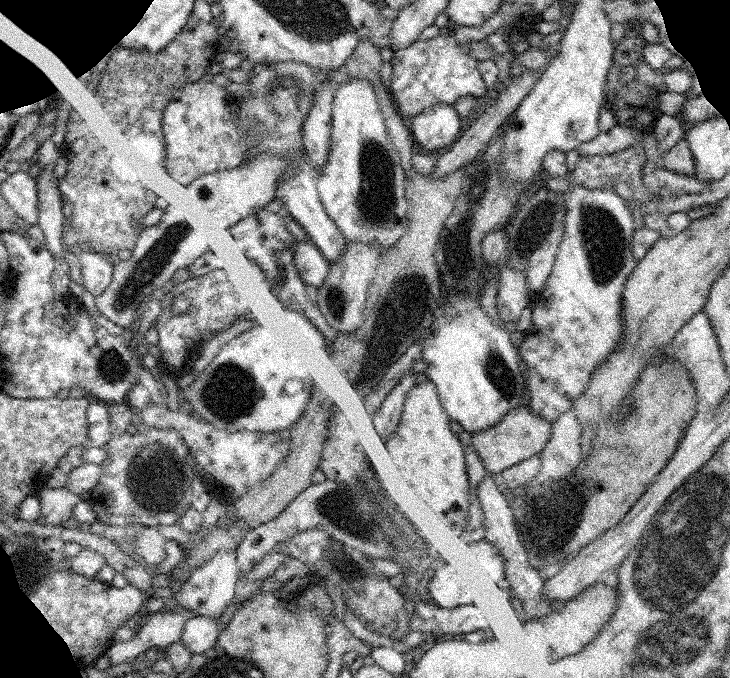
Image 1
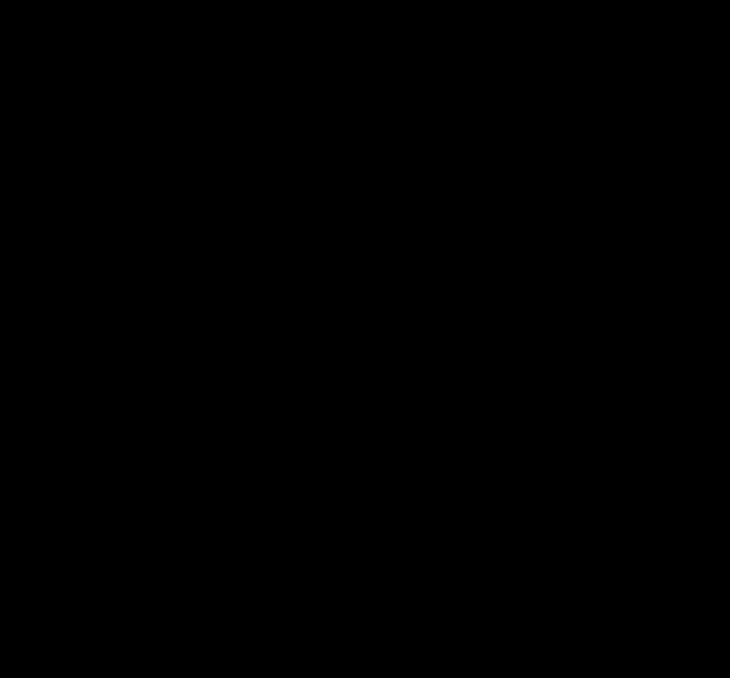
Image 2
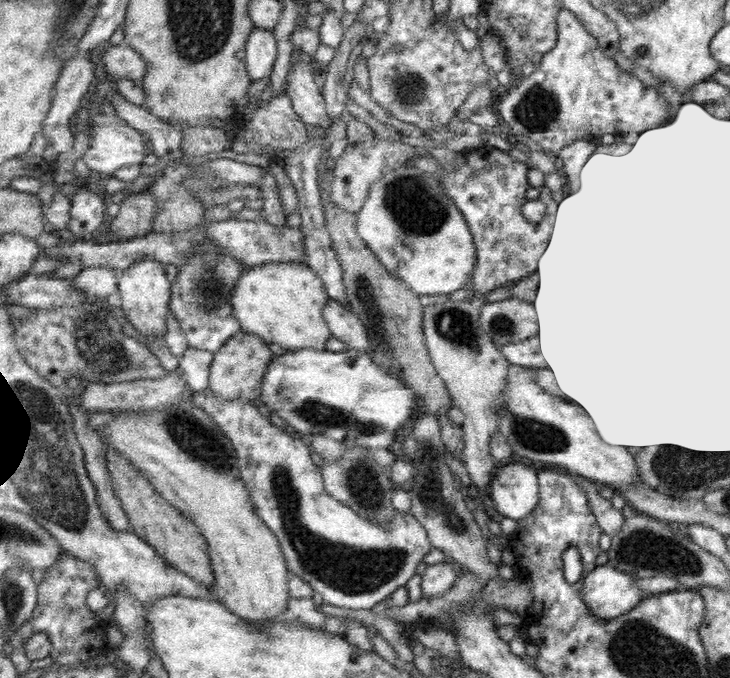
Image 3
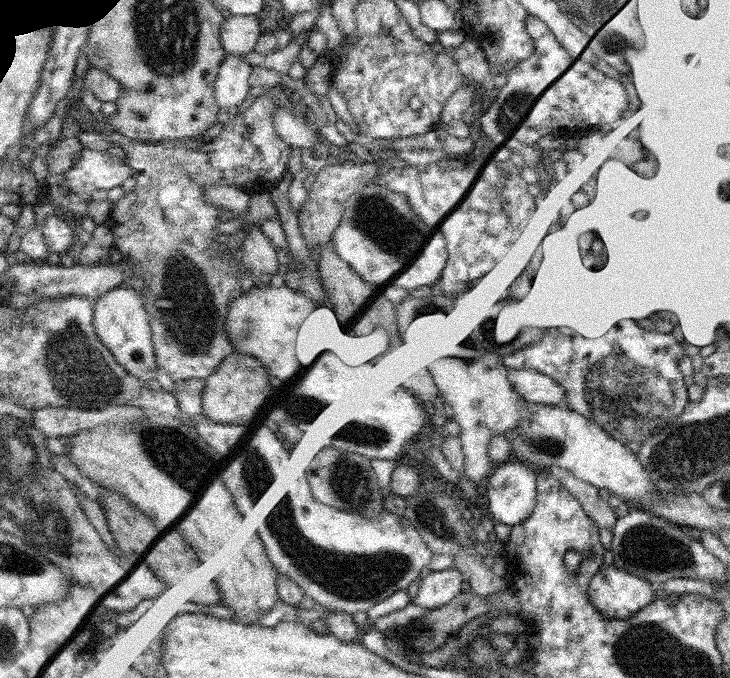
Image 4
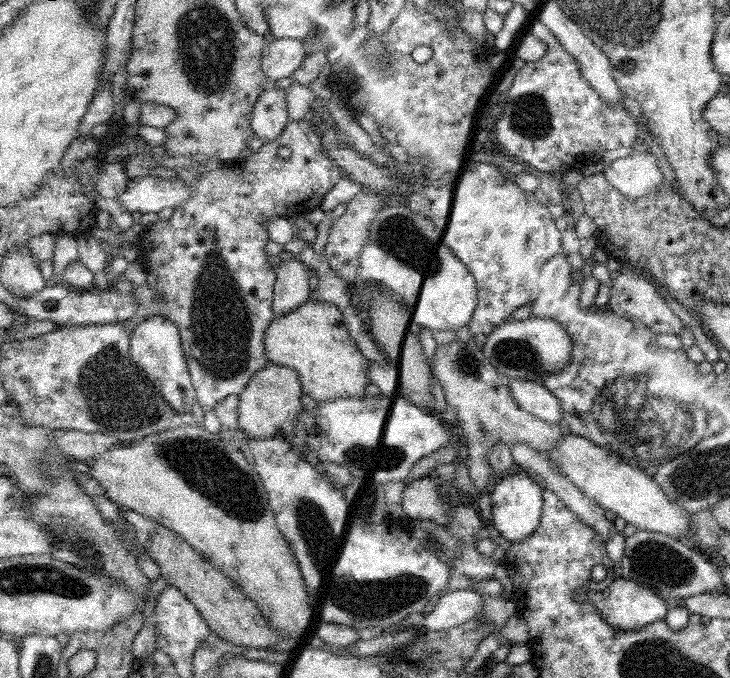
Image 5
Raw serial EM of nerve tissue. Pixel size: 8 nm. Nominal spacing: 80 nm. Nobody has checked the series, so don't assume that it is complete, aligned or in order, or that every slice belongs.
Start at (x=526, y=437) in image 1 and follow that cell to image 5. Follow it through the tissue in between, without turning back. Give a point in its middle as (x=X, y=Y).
(x=268, y=410)

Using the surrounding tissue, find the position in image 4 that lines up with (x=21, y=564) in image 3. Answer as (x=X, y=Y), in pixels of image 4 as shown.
(x=10, y=590)

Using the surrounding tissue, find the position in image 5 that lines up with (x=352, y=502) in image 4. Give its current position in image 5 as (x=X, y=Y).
(x=363, y=525)

